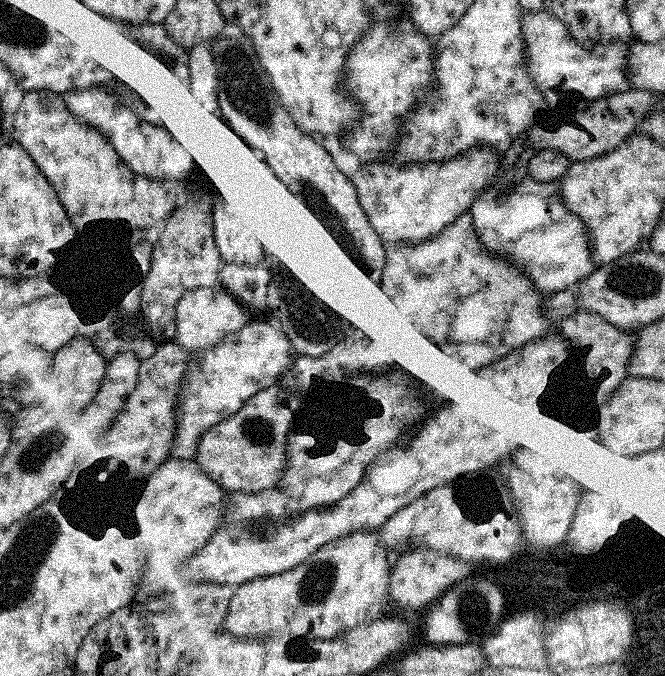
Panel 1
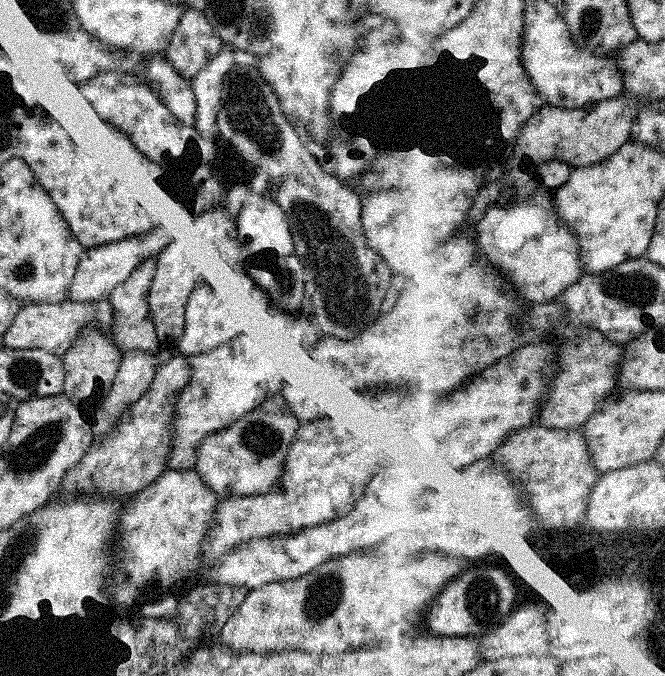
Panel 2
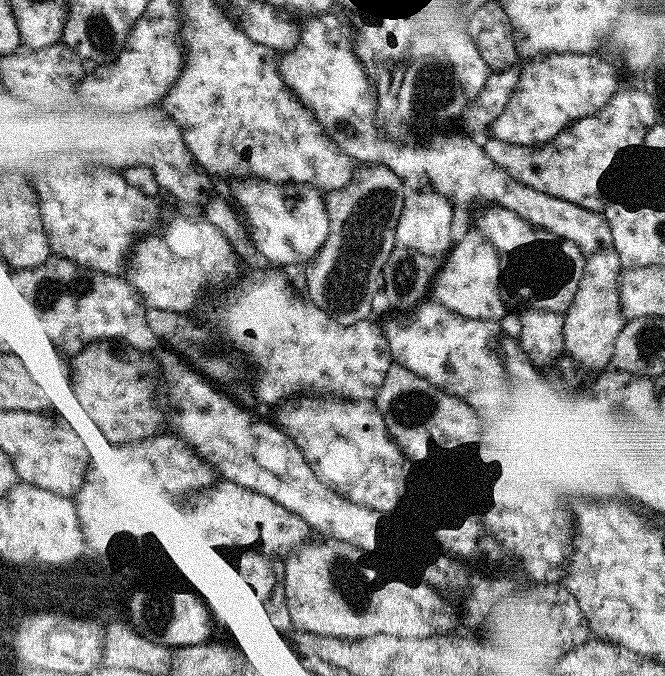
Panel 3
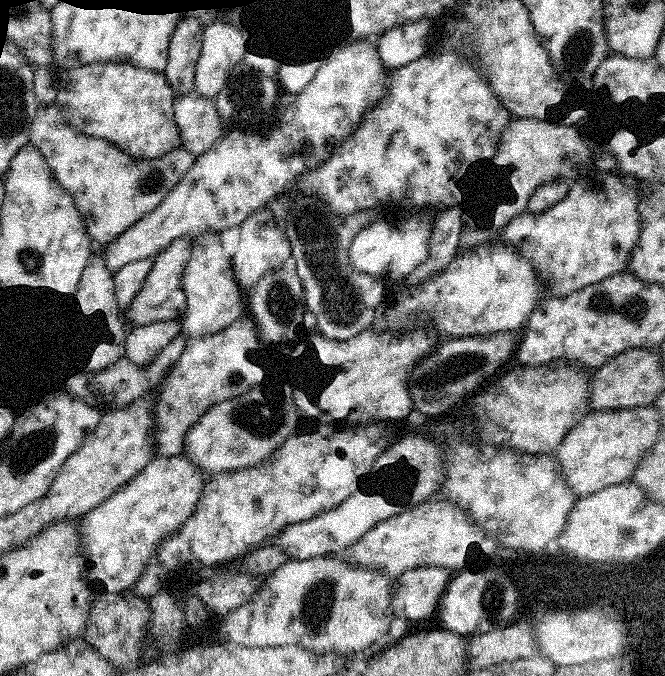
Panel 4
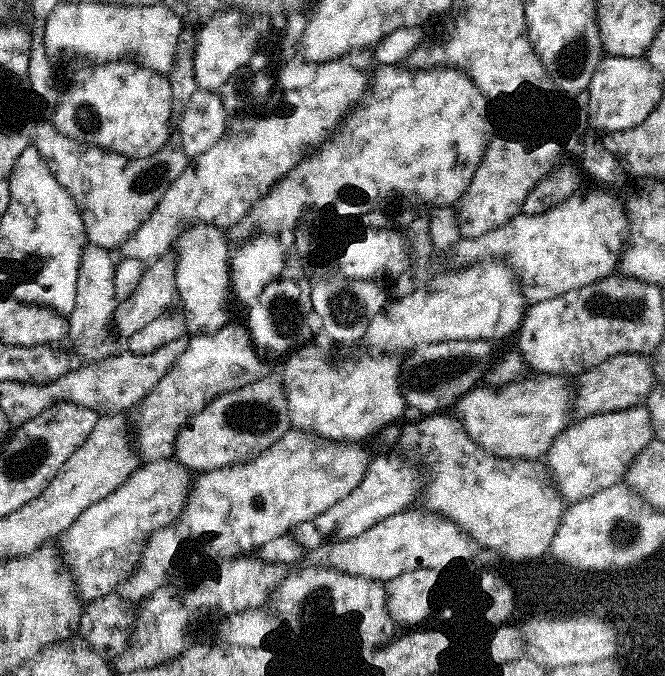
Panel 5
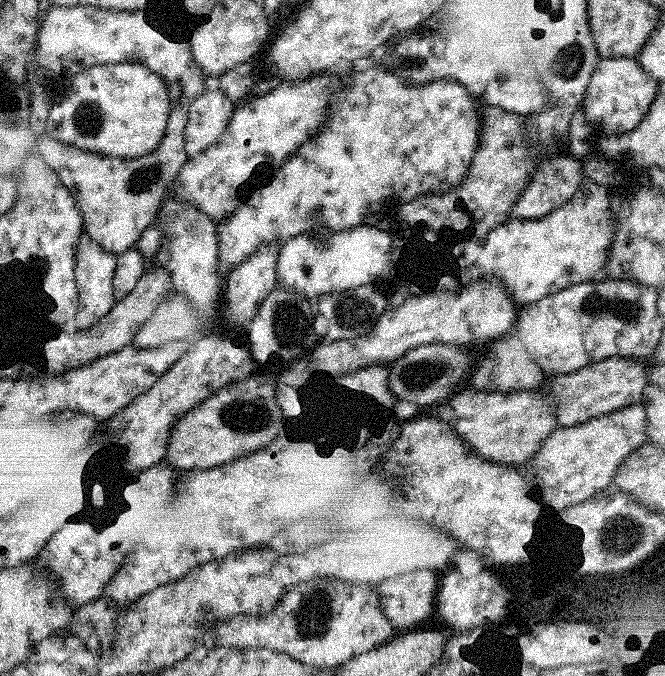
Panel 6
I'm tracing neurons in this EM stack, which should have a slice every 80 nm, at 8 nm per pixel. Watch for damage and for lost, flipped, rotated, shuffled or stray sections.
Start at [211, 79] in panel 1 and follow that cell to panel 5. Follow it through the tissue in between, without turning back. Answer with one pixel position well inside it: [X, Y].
[229, 41]

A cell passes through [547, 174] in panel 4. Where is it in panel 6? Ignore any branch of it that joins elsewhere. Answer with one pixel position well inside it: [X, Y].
[506, 160]

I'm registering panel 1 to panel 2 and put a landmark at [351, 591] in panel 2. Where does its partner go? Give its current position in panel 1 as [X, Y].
[344, 580]

